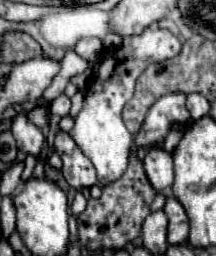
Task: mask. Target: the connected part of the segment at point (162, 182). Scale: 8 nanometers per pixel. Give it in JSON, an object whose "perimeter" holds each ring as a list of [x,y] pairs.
{"perimeter":[[[151,148],[143,158],[143,166],[149,182],[157,192],[163,192],[173,184],[173,178],[175,178],[173,156],[163,148]]]}

